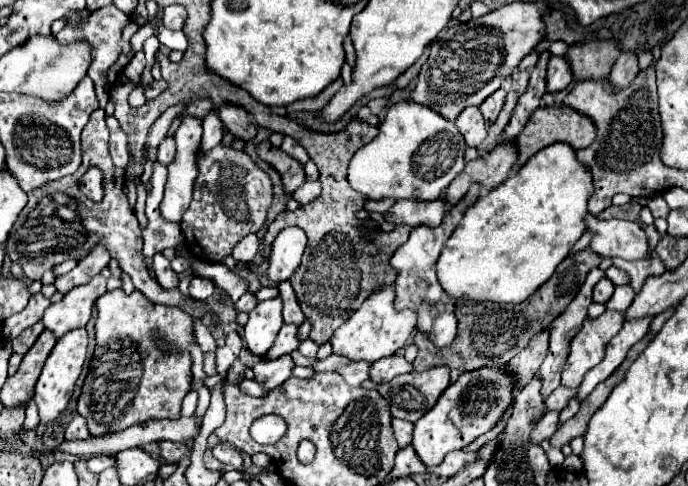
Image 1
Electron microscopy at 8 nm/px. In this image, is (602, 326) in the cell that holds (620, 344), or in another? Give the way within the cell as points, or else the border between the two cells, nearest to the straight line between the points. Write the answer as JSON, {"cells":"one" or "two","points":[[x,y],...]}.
{"cells":"two","points":[[579,389],[585,375],[604,360],[606,348],[610,340],[620,332],[625,320]]}

